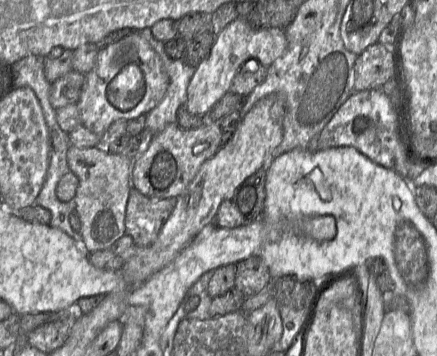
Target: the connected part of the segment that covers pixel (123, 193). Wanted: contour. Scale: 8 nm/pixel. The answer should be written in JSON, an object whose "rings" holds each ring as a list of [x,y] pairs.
{"rings":[[[71,146],[67,153],[67,162],[70,172],[79,180],[75,203],[75,213],[81,223],[80,234],[88,254],[96,251],[109,250],[110,247],[125,233],[125,214],[131,190],[131,161],[123,155],[110,154],[104,147],[77,148]]]}

